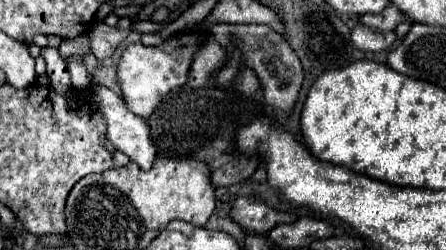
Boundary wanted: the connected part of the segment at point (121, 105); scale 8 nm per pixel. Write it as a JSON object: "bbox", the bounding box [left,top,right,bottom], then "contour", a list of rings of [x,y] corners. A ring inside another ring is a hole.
{"bbox":[93,85,157,169],"contour":[[[99,85],[93,87],[93,91],[101,103],[101,111],[107,117],[109,141],[141,169],[151,169],[157,157],[157,147],[151,141],[147,121],[127,111],[123,95]]]}

